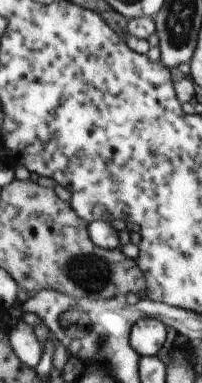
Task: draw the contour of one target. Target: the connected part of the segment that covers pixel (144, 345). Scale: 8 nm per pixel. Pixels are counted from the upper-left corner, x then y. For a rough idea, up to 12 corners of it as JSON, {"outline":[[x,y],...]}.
{"outline":[[146,317],[133,324],[129,341],[140,356],[159,356],[168,327]]}

